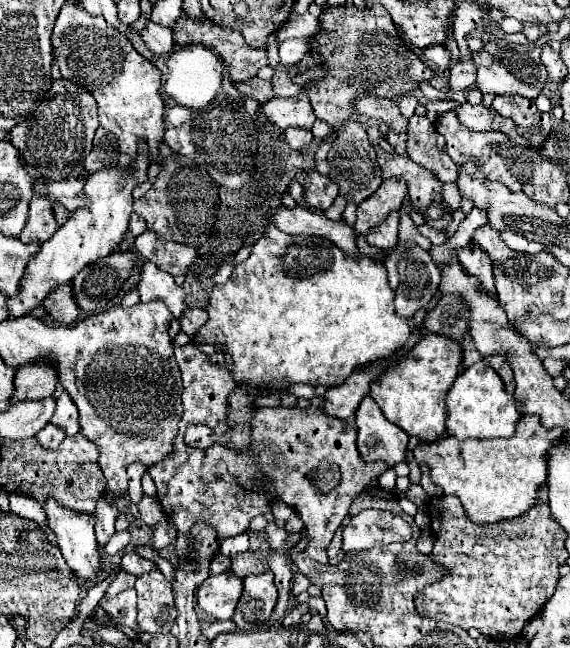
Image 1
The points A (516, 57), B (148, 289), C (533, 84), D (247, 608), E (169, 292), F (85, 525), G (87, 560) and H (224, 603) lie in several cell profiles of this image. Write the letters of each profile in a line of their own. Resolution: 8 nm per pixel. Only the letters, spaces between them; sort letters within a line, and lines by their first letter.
A C
B E
D
F G
H

